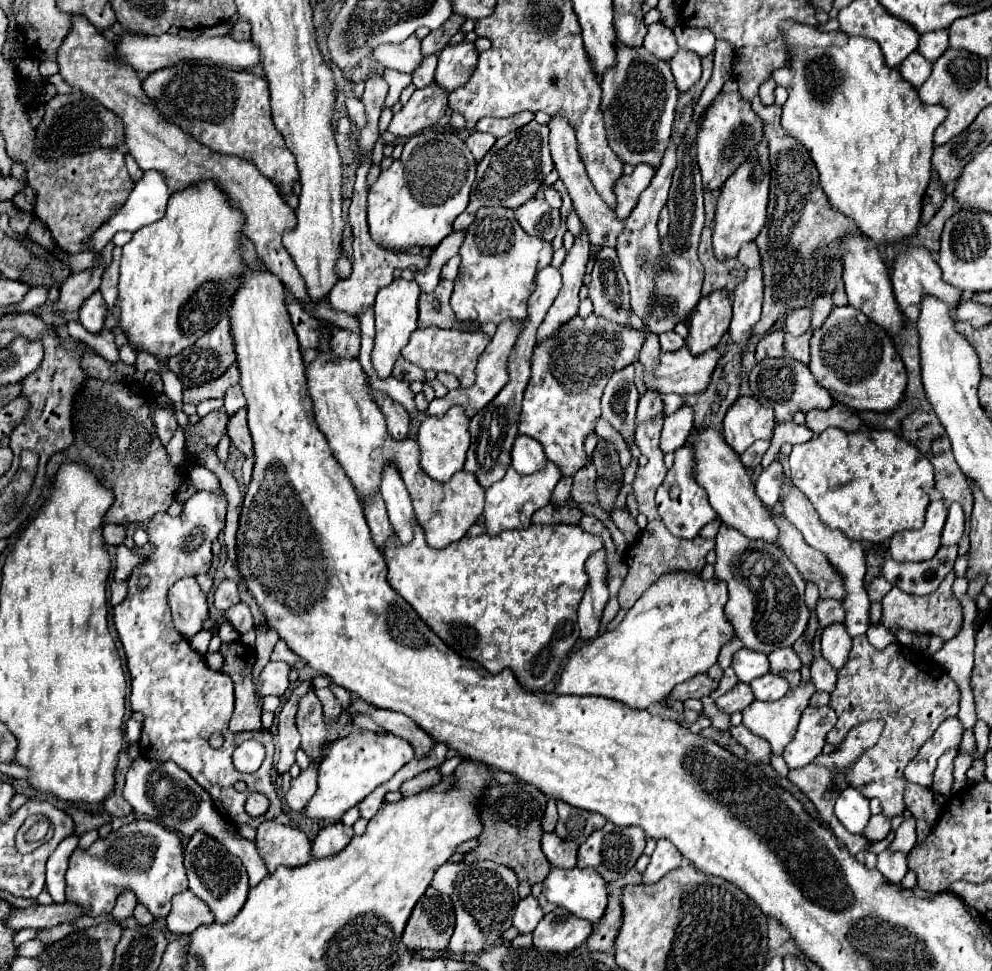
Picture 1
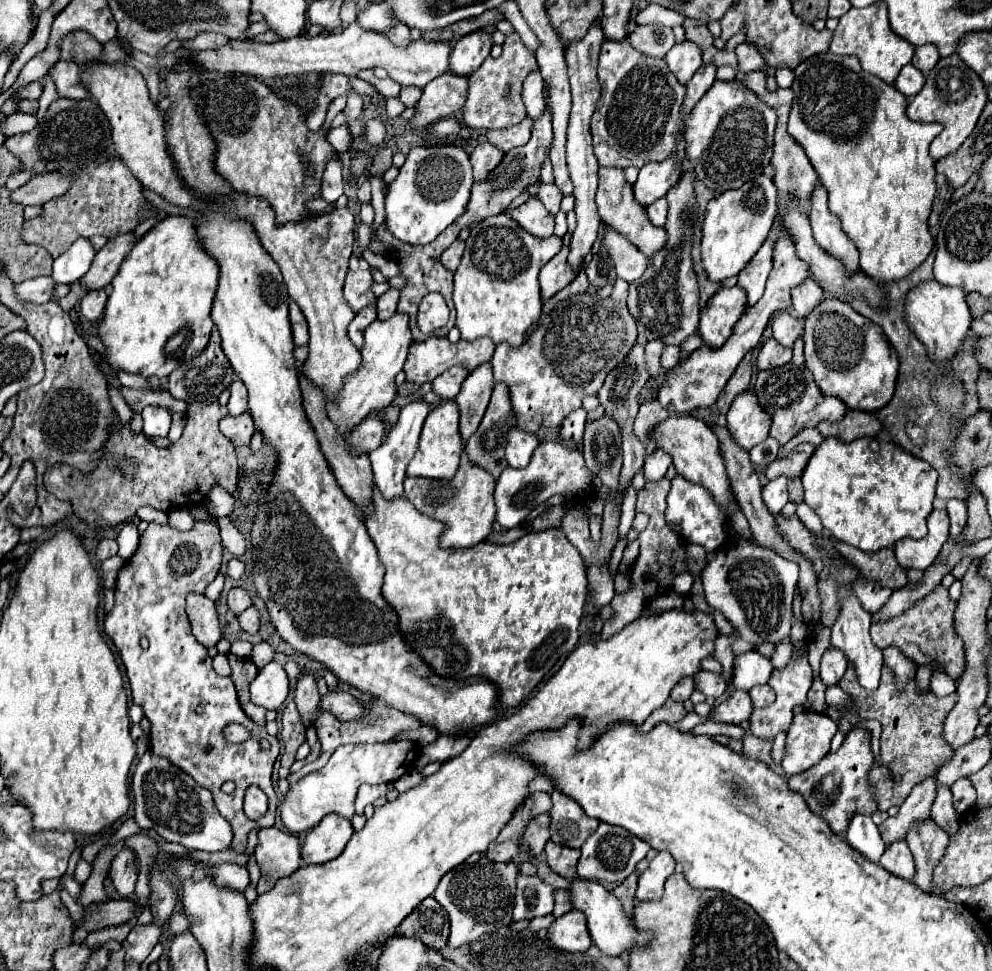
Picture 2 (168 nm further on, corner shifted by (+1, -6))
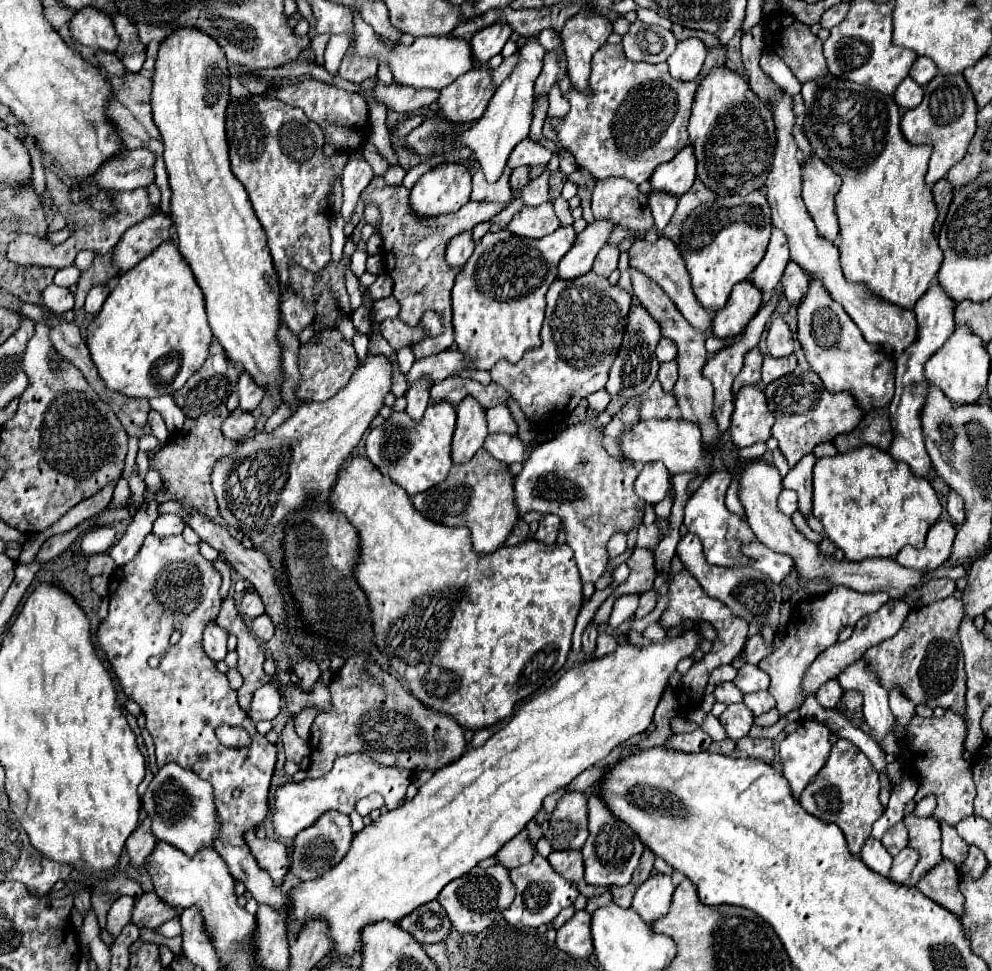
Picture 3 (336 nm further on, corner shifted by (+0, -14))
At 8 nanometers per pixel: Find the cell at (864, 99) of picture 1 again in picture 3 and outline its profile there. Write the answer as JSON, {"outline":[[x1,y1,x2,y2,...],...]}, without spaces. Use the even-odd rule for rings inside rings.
{"outline":[[831,74,805,82,801,94,805,100,803,134,809,138,813,154,843,178,841,190,835,196,835,214,841,228,839,252,845,278,865,282,879,298,911,310,929,288,929,282,935,278,943,260,943,252,933,234,937,208,931,188,925,184,927,162,933,146,917,146,905,140,899,126,901,110,893,96,877,94,877,90,845,82,845,78,833,78]]}

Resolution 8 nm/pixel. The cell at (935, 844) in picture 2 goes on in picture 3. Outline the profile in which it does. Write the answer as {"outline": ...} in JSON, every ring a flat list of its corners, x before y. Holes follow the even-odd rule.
{"outline":[[943,858,943,862,939,862,933,870,929,870,927,878,921,878,921,882,917,882,917,890,921,890,927,898,947,908,949,912,963,916,963,896,957,884,959,878,955,872,955,864]]}

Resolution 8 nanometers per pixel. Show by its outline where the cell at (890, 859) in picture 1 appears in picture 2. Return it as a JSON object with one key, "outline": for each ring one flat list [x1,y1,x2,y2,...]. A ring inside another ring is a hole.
{"outline":[[906,842,890,844,880,858,880,866,884,866,888,872,892,872,904,880,912,880,914,860,912,860,912,852,910,852,908,844]]}

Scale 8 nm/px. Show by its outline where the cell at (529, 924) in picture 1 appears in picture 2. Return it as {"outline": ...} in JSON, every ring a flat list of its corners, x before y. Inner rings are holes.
{"outline":[[518,870,516,896,514,896,514,918,536,918,546,916,554,908,554,888,540,880,536,874,526,876]]}

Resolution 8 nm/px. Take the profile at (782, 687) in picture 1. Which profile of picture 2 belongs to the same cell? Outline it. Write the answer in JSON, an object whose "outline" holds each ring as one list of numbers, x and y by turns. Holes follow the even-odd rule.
{"outline":[[768,684,754,686,748,694,750,694,752,702,754,702,754,708,764,708,764,706,768,706,768,704,774,702,774,690]]}

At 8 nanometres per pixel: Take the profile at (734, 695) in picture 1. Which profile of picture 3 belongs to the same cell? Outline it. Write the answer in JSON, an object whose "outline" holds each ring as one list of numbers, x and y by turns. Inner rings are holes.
{"outline":[[731,704,727,710,719,716,723,728,727,730,727,736,731,740,739,740,749,734,753,726,753,712,745,704]]}

